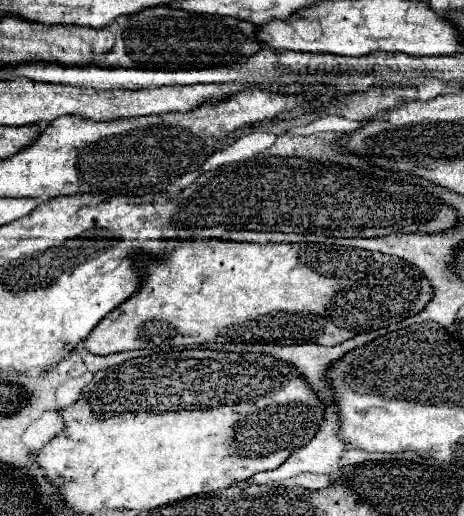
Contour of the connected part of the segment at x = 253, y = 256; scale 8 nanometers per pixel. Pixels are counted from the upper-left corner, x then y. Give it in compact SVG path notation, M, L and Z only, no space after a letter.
M182 240L182 246L178 246L172 254L168 254L162 260L148 260L146 256L138 258L146 276L144 286L138 294L134 294L128 302L120 304L112 314L104 316L100 324L88 334L88 338L82 342L84 348L92 354L114 354L124 350L140 350L140 348L164 348L164 346L204 346L210 342L216 344L242 344L242 342L266 342L266 344L302 344L302 342L316 342L324 346L336 346L340 342L350 340L356 334L372 332L384 328L386 318L408 318L426 308L426 304L432 300L434 290L426 274L416 270L410 262L404 262L396 256L388 256L382 252L368 252L360 248L342 248L342 246L328 246L328 244L248 244L248 242L226 242L226 240Z

